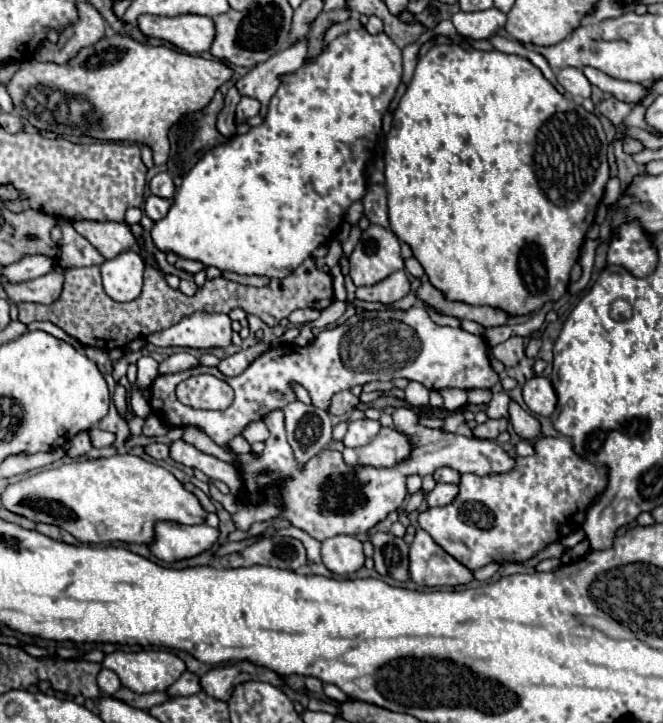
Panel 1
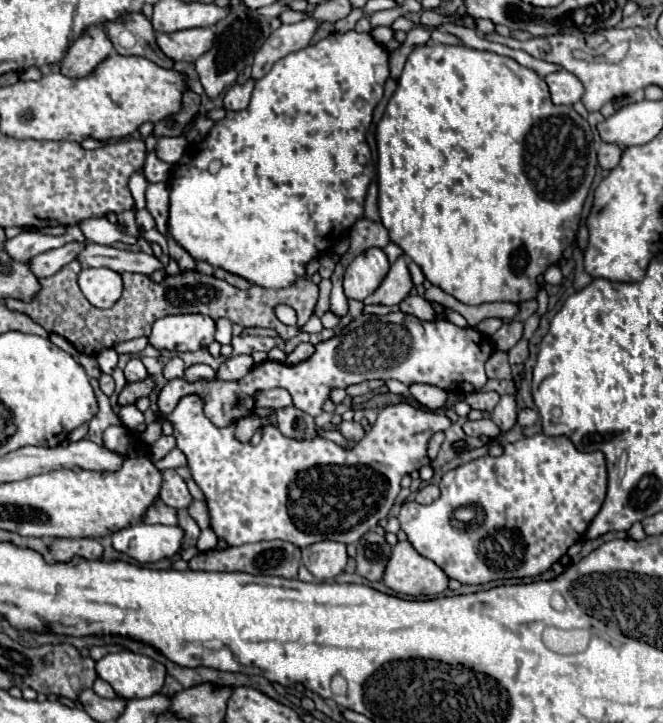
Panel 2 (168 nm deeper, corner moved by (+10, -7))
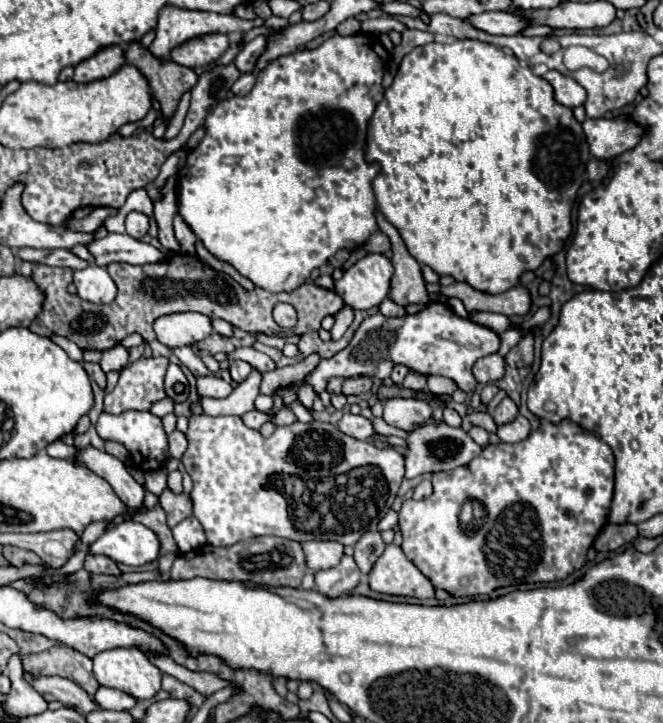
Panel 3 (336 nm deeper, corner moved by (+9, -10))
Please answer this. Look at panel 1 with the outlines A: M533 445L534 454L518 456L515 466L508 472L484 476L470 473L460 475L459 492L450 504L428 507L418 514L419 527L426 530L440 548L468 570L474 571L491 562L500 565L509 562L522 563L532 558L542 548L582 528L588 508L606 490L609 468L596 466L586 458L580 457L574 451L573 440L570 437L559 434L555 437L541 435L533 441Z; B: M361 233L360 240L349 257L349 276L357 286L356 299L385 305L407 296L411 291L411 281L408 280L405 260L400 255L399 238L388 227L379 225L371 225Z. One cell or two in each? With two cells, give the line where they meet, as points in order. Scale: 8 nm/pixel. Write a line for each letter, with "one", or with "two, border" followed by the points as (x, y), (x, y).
A: one
B: two, border (404, 269), (397, 269), (373, 285), (357, 287)

